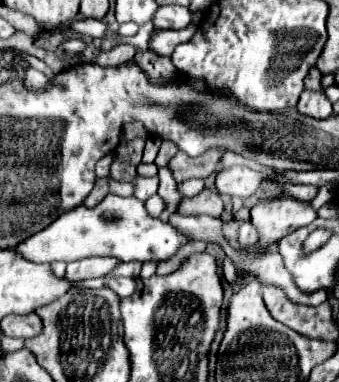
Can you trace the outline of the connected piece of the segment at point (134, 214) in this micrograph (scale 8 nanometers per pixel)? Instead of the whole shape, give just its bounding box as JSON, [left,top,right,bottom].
[16,195,192,263]

